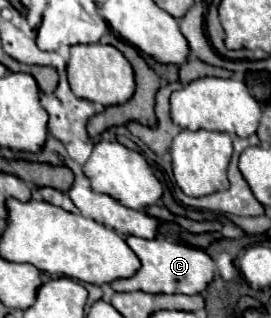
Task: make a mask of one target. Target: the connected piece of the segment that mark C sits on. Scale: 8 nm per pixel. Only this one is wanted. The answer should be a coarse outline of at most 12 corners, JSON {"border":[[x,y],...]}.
{"border":[[127,236],[141,270],[115,292],[203,294],[215,262],[199,248]]}

